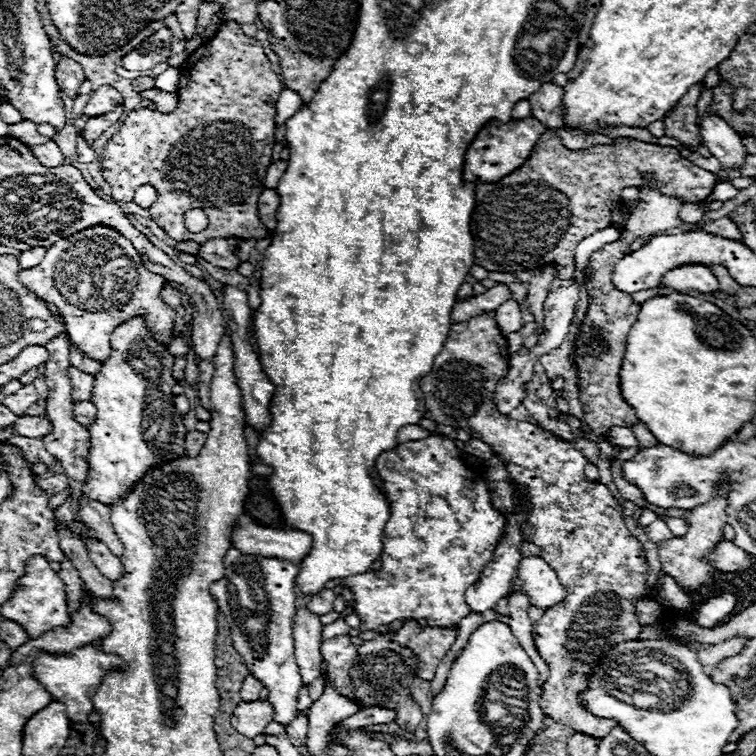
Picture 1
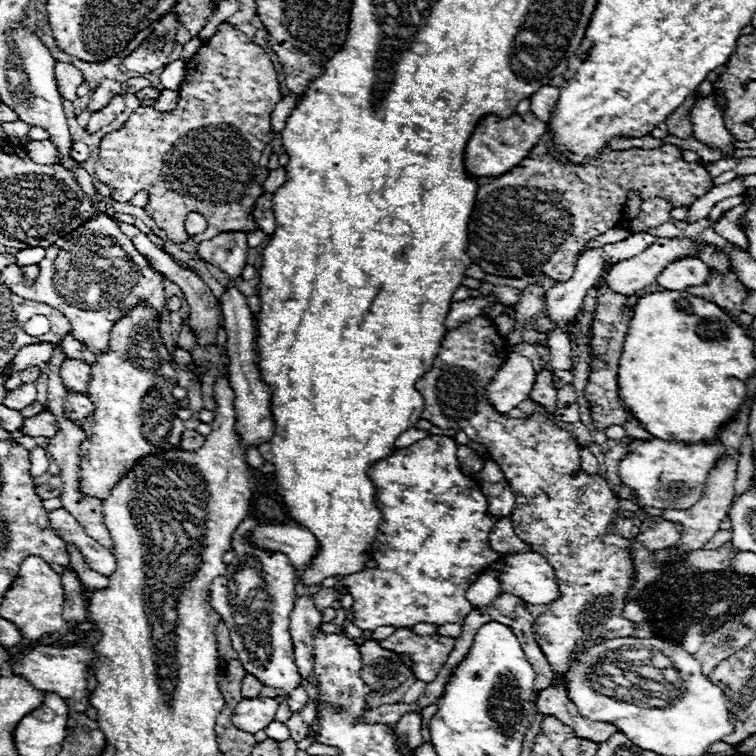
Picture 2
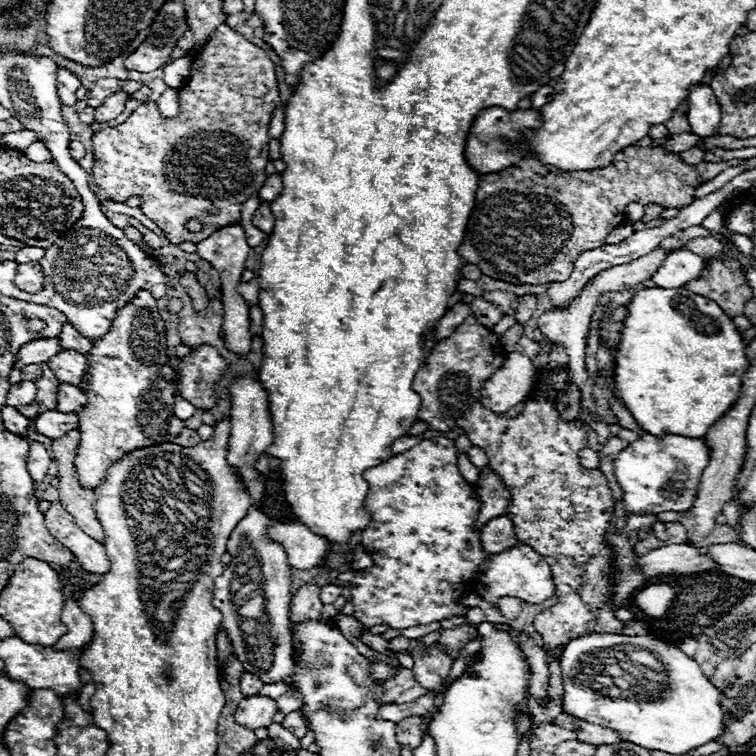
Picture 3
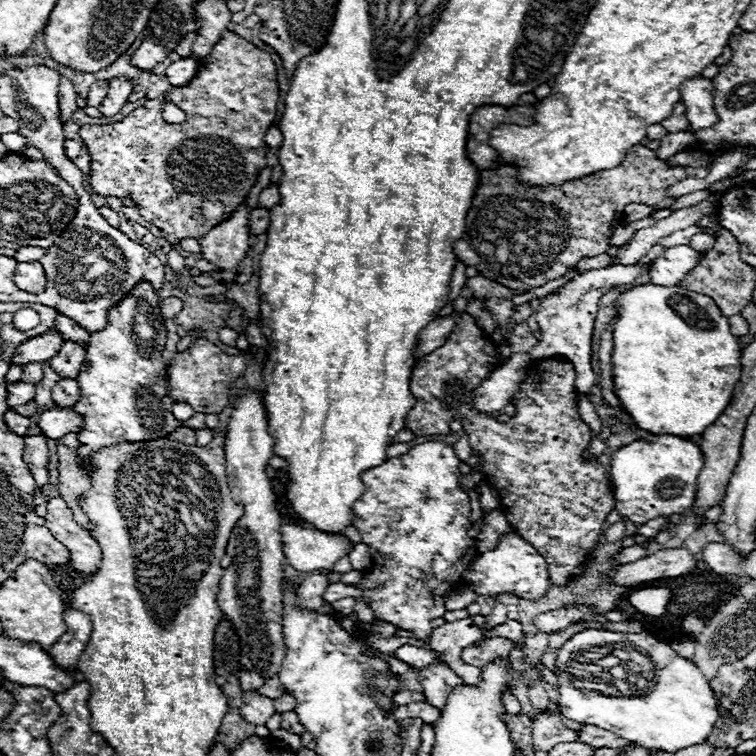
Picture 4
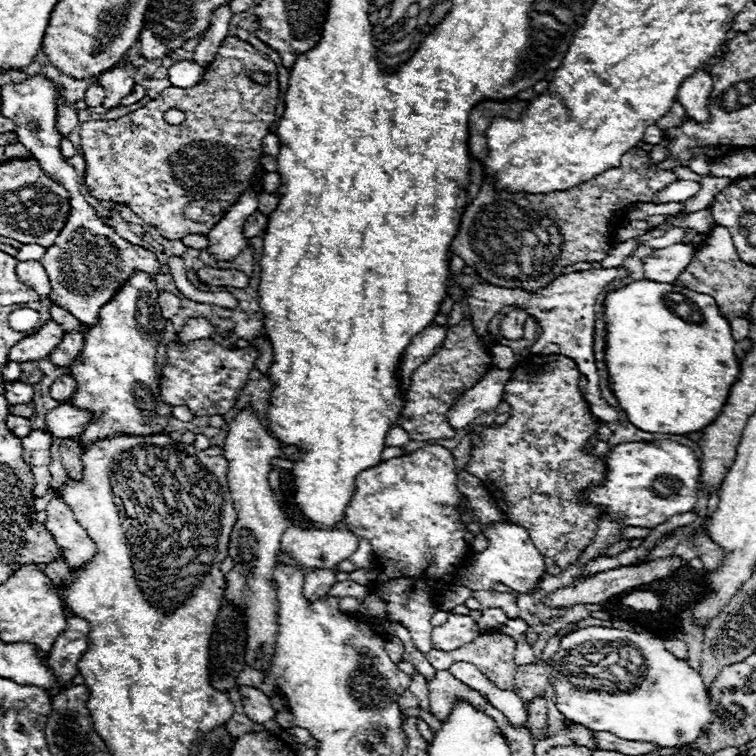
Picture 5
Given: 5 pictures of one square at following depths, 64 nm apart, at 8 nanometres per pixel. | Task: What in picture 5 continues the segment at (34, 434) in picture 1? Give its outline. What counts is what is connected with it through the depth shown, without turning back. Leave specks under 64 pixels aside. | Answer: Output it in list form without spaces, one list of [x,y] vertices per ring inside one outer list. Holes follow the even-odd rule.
[[[62,404],[54,410],[50,410],[46,416],[46,430],[56,436],[56,438],[64,438],[64,436],[78,436],[84,432],[86,422],[92,420],[92,414],[86,410],[78,410],[72,404]]]

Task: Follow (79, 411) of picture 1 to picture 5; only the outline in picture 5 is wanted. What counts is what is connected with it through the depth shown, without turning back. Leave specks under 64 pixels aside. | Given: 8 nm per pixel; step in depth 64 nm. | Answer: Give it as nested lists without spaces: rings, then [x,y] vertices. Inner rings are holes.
[[[62,376],[62,378],[58,378],[58,380],[50,386],[50,394],[52,394],[52,398],[58,400],[60,404],[66,404],[66,402],[70,402],[70,398],[74,396],[76,388],[78,388],[78,384],[72,380],[72,376]]]

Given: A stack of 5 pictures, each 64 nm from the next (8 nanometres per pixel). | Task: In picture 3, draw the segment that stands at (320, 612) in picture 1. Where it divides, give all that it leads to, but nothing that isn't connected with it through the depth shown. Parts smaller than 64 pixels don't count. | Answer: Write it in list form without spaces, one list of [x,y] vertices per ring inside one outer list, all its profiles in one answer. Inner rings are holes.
[[[328,584],[320,590],[320,600],[322,604],[334,604],[338,598],[342,596],[342,588],[340,586],[334,586],[334,584]]]

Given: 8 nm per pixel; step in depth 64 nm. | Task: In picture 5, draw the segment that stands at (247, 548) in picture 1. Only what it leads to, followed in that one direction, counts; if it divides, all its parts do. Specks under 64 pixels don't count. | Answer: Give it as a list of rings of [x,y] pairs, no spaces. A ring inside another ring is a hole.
[[[296,526],[284,532],[284,552],[306,570],[336,568],[336,564],[358,546],[358,536],[344,530],[302,530]]]

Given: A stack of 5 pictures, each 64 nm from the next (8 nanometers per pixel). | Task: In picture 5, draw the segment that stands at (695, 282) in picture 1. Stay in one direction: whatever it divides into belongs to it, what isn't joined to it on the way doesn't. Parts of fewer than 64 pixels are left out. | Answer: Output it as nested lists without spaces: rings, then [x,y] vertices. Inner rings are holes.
[[[674,244],[670,248],[656,250],[644,260],[644,276],[654,282],[674,284],[692,262],[694,252],[696,248],[692,244]]]

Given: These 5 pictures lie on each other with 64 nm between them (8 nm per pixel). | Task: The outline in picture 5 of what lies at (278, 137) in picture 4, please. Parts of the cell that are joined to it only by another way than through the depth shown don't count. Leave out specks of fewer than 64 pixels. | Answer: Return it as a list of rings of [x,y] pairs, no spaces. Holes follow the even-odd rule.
[[[270,132],[264,142],[262,142],[262,148],[264,148],[264,154],[270,154],[270,156],[278,156],[278,150],[280,150],[280,138]]]

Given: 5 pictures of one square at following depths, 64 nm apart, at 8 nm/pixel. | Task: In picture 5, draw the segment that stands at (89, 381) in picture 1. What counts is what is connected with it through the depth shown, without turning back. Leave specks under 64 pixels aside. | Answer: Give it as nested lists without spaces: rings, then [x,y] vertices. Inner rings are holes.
[[[64,334],[62,344],[50,354],[50,360],[54,366],[70,368],[70,364],[82,354],[82,344],[84,344],[84,334]]]

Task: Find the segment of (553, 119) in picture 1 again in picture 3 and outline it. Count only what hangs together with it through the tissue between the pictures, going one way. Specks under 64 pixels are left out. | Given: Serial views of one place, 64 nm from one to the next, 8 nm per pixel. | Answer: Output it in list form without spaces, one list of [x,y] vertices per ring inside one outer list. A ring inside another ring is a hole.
[[[542,86],[538,92],[534,92],[534,96],[532,96],[532,108],[536,110],[536,112],[540,112],[542,110],[542,106],[546,106],[552,98],[554,98],[554,94],[556,94],[556,90],[552,88],[552,86]]]

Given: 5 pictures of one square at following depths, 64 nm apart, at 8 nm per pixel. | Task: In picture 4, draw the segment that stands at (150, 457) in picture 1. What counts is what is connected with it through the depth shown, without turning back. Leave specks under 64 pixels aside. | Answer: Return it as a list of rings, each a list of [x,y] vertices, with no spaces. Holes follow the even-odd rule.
[[[146,282],[138,284],[120,304],[116,304],[108,312],[108,326],[104,328],[104,332],[96,332],[90,336],[90,342],[86,346],[86,368],[82,368],[82,374],[78,376],[82,396],[80,402],[74,406],[74,412],[84,416],[84,428],[78,436],[78,462],[88,476],[90,464],[86,458],[100,448],[108,448],[120,442],[160,440],[178,428],[178,420],[172,414],[172,398],[168,398],[168,374],[166,364],[162,362],[164,346],[166,326],[160,314],[158,294]]]

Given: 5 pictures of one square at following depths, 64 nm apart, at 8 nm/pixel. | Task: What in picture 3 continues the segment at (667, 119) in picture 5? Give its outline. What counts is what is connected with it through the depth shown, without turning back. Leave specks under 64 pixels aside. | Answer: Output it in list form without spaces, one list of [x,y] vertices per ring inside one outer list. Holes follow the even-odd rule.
[[[678,108],[678,112],[674,112],[674,116],[666,122],[666,128],[670,134],[686,134],[690,132],[690,124],[688,124],[688,112]]]

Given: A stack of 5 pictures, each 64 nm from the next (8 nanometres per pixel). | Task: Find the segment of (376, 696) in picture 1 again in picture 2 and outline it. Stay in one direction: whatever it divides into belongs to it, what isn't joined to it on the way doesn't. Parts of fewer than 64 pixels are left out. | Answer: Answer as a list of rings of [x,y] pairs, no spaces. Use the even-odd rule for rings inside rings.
[[[366,640],[360,654],[362,670],[358,674],[374,694],[388,694],[412,676],[412,658],[382,648],[378,640]],[[406,712],[396,728],[402,734],[402,740],[406,740],[406,744],[410,748],[416,748],[422,744],[422,736],[420,736],[420,724],[422,724],[422,714],[420,712]]]

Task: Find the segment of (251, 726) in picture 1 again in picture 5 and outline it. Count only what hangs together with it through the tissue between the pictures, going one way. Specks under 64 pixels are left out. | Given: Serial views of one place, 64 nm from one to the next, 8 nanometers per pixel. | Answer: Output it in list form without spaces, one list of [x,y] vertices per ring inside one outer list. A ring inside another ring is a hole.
[[[238,686],[242,692],[242,708],[244,714],[256,722],[256,724],[264,724],[268,720],[272,720],[276,716],[276,710],[270,704],[270,698],[260,692],[258,688],[246,688],[246,686]]]

